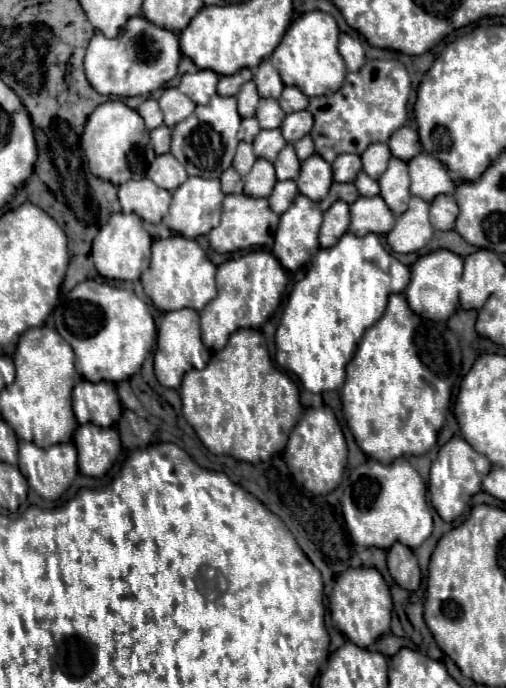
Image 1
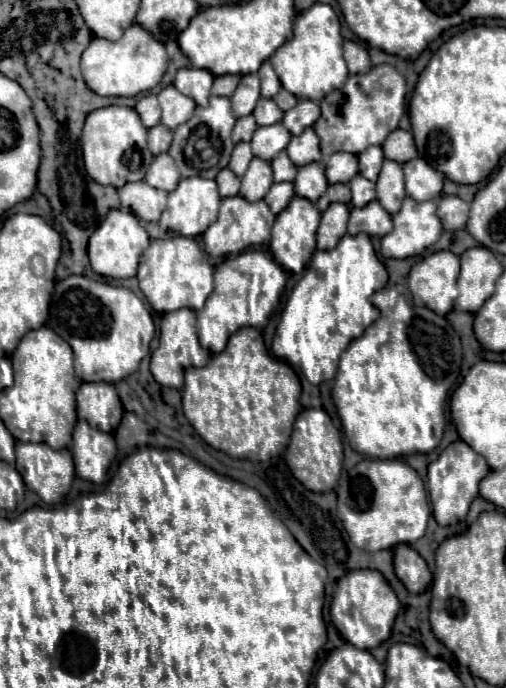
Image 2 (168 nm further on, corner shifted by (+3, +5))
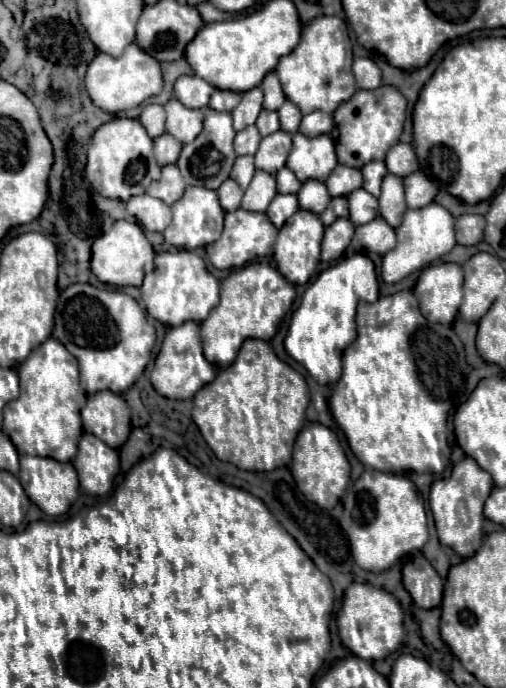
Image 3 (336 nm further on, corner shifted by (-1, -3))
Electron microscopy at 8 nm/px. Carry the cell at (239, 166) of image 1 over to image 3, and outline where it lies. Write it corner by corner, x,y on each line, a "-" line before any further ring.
239,156
235,160
235,166
233,166
233,172
231,172
231,178
237,180
237,184
241,188
247,188
251,178
255,174
255,164
253,164
253,156

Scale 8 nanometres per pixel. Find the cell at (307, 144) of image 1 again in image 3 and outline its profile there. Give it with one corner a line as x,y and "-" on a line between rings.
299,132
293,134
293,150
287,158
287,166
295,172
295,176
305,180
321,180
325,182
329,172
337,166
335,144
327,134
307,138

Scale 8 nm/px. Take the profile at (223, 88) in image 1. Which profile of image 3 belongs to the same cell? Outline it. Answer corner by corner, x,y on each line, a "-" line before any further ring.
215,90
211,96
209,106
213,110
221,110
221,112
231,112
241,100
239,92
229,92
229,90

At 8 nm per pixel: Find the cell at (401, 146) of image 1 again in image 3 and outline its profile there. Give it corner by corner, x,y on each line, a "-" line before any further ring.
395,144
389,152
387,152
387,158
385,158
385,164
387,164
387,170
395,176
401,176
405,178
407,174
419,170
419,164
417,164
417,156
415,156
415,150
411,144

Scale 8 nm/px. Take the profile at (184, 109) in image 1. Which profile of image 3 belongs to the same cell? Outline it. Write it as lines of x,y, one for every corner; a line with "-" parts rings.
171,98
165,104
165,112
167,112
167,132
175,138
179,138
179,142
187,144
193,142
197,138
197,134
203,128
203,110
191,110
185,108
177,98

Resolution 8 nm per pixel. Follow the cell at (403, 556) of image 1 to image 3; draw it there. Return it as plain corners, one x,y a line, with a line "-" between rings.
421,554
409,558
403,564
403,586
419,608
429,610
441,604
443,582
429,560

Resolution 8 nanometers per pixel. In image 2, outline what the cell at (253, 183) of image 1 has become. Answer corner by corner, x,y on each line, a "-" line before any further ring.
253,158
251,164
249,164
247,174
241,180
239,196
243,196
249,202
263,200
263,196
271,188
271,184
273,184
271,164
265,162
265,160
261,160
261,158

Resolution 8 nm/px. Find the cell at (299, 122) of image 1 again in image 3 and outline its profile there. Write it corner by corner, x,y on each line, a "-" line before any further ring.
311,112
311,114
305,114
303,120
301,120
301,128
299,132
303,136
319,136
319,134
329,134
333,128
333,116
327,114
327,112

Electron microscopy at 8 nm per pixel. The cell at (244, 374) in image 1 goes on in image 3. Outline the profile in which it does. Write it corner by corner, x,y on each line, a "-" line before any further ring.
249,338
241,346
235,362
229,368
219,370
215,382
207,384
205,388
201,388
201,392
197,392
197,396
193,398
193,422
197,424
205,442
219,460
231,462
241,470
265,472
291,464
289,454
293,450
297,432
305,422
307,404
309,404
309,392
305,378
289,364
281,362
275,356
269,342

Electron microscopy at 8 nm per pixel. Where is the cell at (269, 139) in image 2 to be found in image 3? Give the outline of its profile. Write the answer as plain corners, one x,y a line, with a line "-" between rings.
285,130
265,136
259,144
259,150
255,152
255,168
275,174
277,170
281,170
285,166
291,146
293,146
291,134

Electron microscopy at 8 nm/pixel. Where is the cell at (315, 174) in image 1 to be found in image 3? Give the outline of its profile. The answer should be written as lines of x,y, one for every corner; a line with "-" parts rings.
319,180
303,182
301,192
297,192
297,198
299,198
301,208
315,212
315,214
321,214
327,208
327,204
331,202
331,196
329,196
325,184

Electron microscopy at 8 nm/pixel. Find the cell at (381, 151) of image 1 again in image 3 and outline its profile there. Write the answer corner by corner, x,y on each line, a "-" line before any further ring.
373,160
373,162
365,164
365,168
361,168
361,172
363,172
363,188
367,192
371,192
373,196
379,196
383,176
387,174
385,164
379,162
379,160

